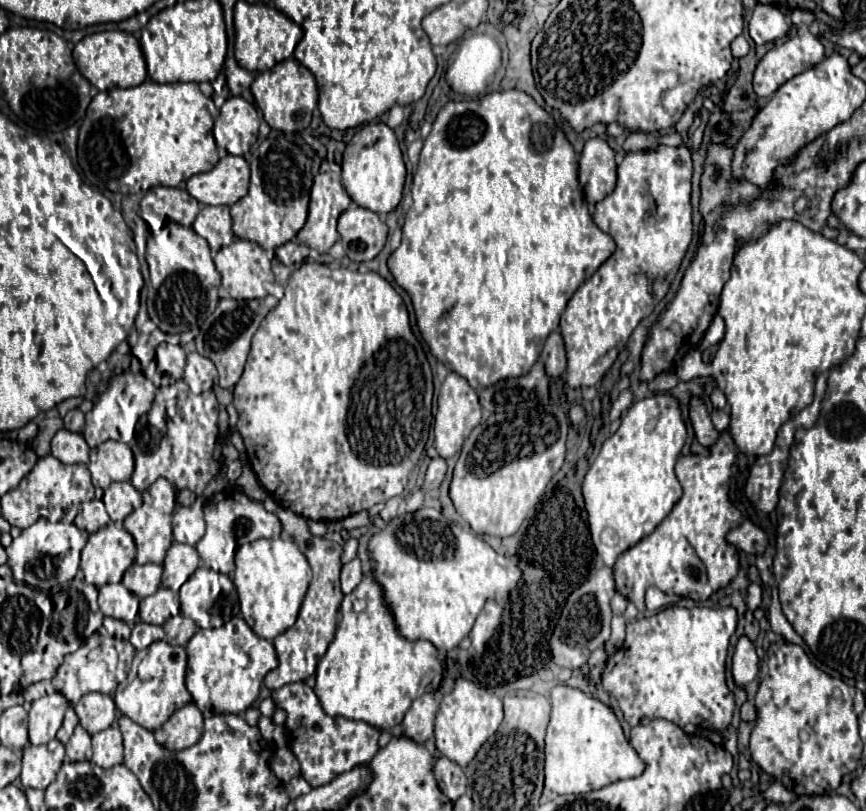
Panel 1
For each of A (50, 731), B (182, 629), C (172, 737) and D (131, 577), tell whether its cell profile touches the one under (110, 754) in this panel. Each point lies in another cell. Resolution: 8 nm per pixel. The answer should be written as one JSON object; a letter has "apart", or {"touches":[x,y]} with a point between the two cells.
{"A":"apart","B":"apart","C":"apart","D":"apart"}

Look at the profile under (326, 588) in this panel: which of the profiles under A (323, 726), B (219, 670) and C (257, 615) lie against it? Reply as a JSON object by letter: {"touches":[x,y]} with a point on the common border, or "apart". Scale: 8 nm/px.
{"A":{"touches":[290,683]},"B":{"touches":[277,662]},"C":{"touches":[307,586]}}

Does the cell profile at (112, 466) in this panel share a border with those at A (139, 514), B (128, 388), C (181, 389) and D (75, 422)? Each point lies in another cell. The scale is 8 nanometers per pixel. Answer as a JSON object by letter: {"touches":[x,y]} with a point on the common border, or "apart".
{"A":"apart","B":{"touches":[109,439]},"C":{"touches":[133,460]},"D":"apart"}

